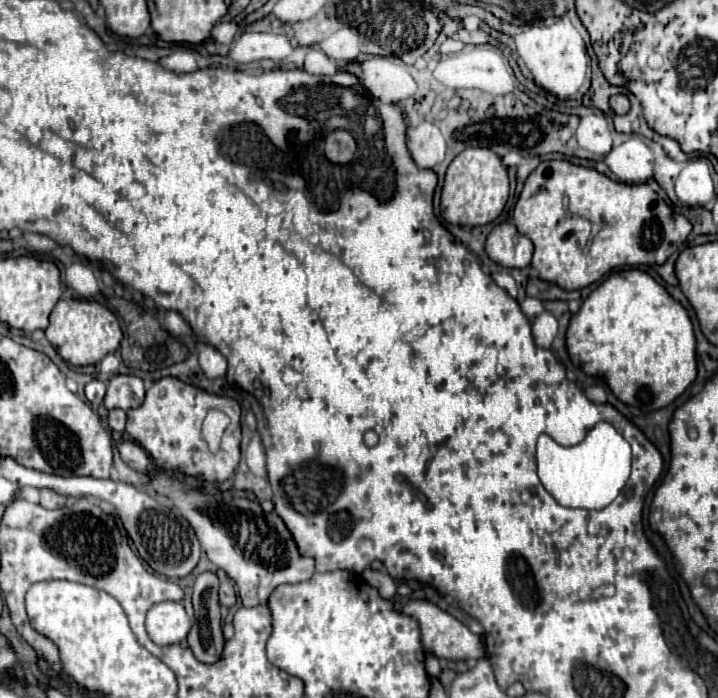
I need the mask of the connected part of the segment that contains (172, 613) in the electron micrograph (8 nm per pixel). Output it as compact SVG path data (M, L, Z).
M176 601L152 605L146 615L146 631L156 645L170 645L186 639L190 631L190 619L184 611L184 605Z

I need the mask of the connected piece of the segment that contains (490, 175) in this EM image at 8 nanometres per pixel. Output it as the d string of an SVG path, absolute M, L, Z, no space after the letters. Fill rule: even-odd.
M472 147L456 155L446 171L446 181L442 187L442 217L454 225L486 225L492 223L504 209L508 201L510 181L502 159L482 147Z

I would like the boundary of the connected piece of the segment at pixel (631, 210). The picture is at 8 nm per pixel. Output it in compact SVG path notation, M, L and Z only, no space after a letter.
M542 161L532 173L530 177L526 179L524 183L524 189L518 197L518 203L514 207L514 221L516 221L516 227L522 235L526 235L532 243L534 243L534 259L532 259L532 267L540 271L540 279L544 281L552 281L552 283L558 283L562 289L582 289L582 287L588 287L592 285L594 281L602 279L606 273L610 273L612 269L616 267L626 267L626 265L662 265L670 255L674 255L678 251L678 247L686 241L688 233L692 231L692 223L680 215L680 213L674 213L668 203L656 193L652 191L648 185L626 185L626 183L618 183L618 181L612 181L608 179L606 175L598 173L596 169L586 169L586 167L580 167L580 165L572 165L570 161Z

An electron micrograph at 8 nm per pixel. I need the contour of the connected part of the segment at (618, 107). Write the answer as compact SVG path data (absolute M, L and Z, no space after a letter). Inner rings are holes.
M614 95L614 97L610 97L610 107L612 107L614 113L624 115L630 109L630 101L628 101L626 95Z

